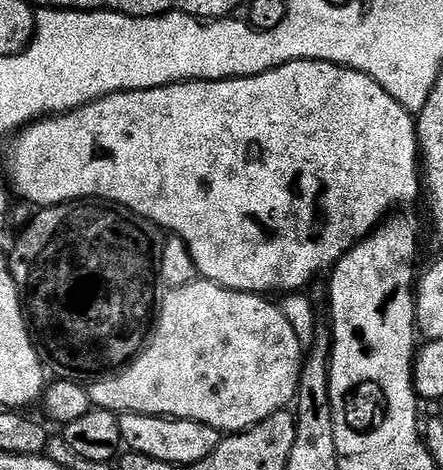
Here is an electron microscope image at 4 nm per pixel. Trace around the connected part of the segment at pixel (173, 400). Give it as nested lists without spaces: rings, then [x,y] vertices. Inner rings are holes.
[[[197,280],[192,282],[188,286],[178,286],[167,291],[168,295],[163,295],[162,301],[158,306],[158,317],[154,322],[154,329],[151,331],[150,337],[144,347],[143,350],[140,351],[139,354],[136,355],[135,358],[132,359],[131,362],[128,363],[127,366],[122,370],[115,371],[107,376],[100,376],[95,379],[96,383],[91,383],[88,386],[88,395],[90,396],[90,400],[92,401],[93,407],[98,410],[111,410],[113,414],[119,416],[121,414],[153,414],[154,416],[158,416],[159,418],[189,418],[190,420],[194,420],[198,424],[206,424],[210,428],[214,428],[215,430],[219,430],[223,432],[225,435],[230,435],[237,433],[242,430],[248,430],[251,426],[257,426],[259,422],[262,420],[266,420],[273,414],[274,412],[278,412],[279,410],[285,409],[295,399],[296,390],[300,387],[300,367],[302,365],[302,347],[300,341],[298,340],[298,336],[294,332],[294,328],[290,328],[290,320],[286,320],[286,316],[284,315],[283,309],[279,305],[276,306],[269,300],[265,295],[262,294],[247,294],[246,292],[238,292],[237,290],[231,290],[230,288],[226,288],[225,286],[218,285],[217,282],[210,282],[207,280]]]

